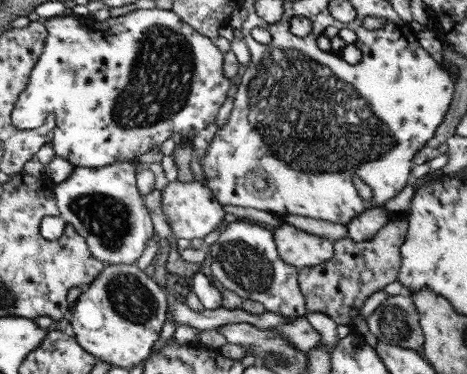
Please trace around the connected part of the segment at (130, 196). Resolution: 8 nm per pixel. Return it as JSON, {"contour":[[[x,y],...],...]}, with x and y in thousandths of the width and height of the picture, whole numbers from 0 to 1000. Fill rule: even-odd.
{"contour":[[[283,433],[223,447],[156,447],[154,463],[111,500],[126,580],[180,636],[188,671],[223,709],[287,709],[313,644],[330,626],[308,527],[291,503]]]}

